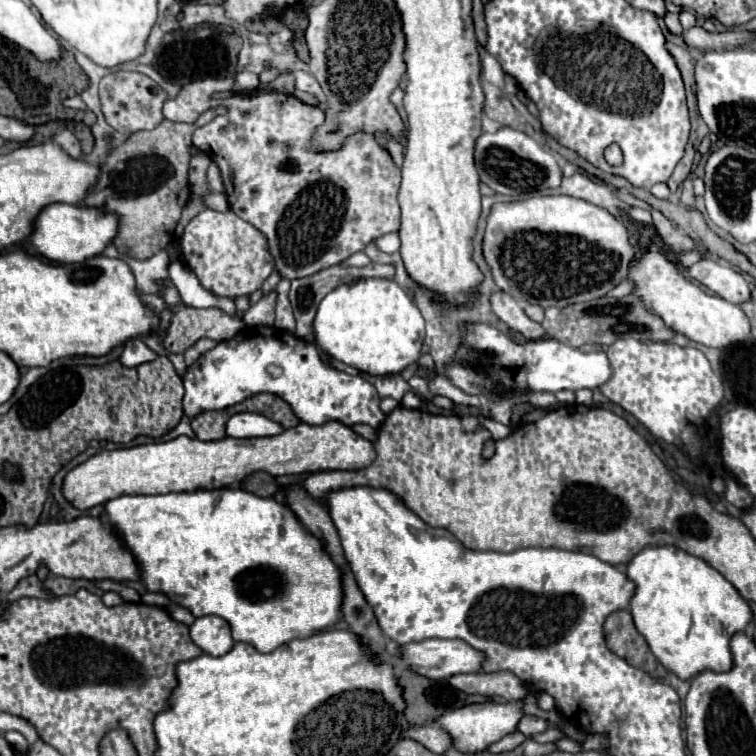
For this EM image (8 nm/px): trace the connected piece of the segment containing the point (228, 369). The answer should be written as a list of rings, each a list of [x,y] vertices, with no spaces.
[[[254,326],[238,332],[234,338],[218,342],[216,348],[202,354],[184,376],[184,414],[194,420],[204,410],[222,410],[232,404],[238,404],[246,400],[248,396],[260,394],[260,392],[272,392],[286,400],[292,406],[292,412],[298,416],[300,422],[306,424],[324,424],[330,420],[338,420],[346,426],[354,424],[370,424],[372,428],[380,428],[386,414],[380,410],[380,396],[376,388],[364,380],[362,376],[350,376],[346,372],[340,372],[332,366],[328,366],[314,344],[300,340],[298,336],[278,330],[274,326]]]

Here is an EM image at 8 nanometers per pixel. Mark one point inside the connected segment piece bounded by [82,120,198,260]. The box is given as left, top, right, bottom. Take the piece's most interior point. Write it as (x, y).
(145, 180)

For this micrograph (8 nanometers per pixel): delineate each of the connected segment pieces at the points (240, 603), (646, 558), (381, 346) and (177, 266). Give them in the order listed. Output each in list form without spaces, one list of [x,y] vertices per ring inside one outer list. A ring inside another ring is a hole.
[[[218,488],[218,490],[194,490],[194,492],[178,492],[178,494],[158,494],[158,496],[120,496],[104,504],[106,506],[106,520],[114,520],[122,532],[126,532],[126,544],[134,548],[134,556],[142,560],[142,582],[150,592],[162,592],[172,602],[188,608],[196,618],[216,614],[224,618],[236,642],[252,644],[258,652],[272,652],[282,644],[288,644],[294,638],[308,638],[316,632],[322,632],[328,626],[334,626],[342,618],[342,568],[332,560],[332,556],[324,550],[324,542],[308,532],[296,514],[282,502],[276,502],[272,496],[262,498],[252,492],[240,488]]]
[[[648,546],[626,566],[636,584],[630,612],[638,632],[646,638],[658,662],[680,680],[700,672],[728,672],[732,668],[730,640],[754,620],[750,604],[738,590],[702,558],[674,546]]]
[[[360,278],[354,284],[342,284],[332,290],[320,304],[314,318],[316,344],[336,360],[358,368],[370,376],[398,374],[410,364],[416,364],[424,346],[424,318],[410,296],[388,278]]]
[[[172,262],[170,278],[172,278],[174,286],[178,288],[180,298],[182,298],[182,302],[186,306],[194,306],[194,308],[222,308],[230,316],[236,316],[234,302],[230,298],[218,298],[212,292],[204,290],[200,286],[198,278],[194,276],[194,272],[188,270],[182,262]]]

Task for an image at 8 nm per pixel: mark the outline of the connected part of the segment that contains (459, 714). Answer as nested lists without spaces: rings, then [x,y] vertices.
[[[516,700],[516,702],[482,702],[482,704],[468,704],[464,708],[456,708],[456,710],[448,710],[444,716],[440,716],[436,720],[436,724],[440,728],[444,728],[452,738],[454,738],[454,748],[466,754],[476,754],[486,750],[490,744],[498,742],[500,738],[504,738],[506,734],[512,734],[520,722],[520,718],[524,716],[522,712],[524,702]]]

